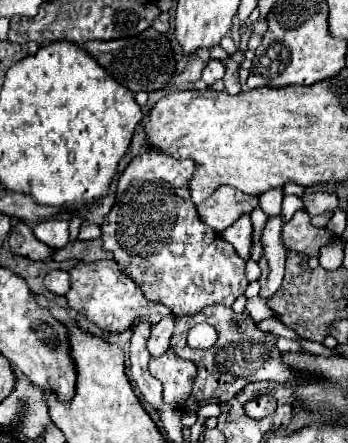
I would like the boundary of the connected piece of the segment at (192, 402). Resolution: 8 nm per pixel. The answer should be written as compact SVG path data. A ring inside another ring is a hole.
M208 306L194 316L176 318L170 348L180 358L192 360L198 366L198 374L196 374L196 380L194 380L194 386L192 386L192 392L188 398L188 406L194 412L204 404L228 402L236 392L240 392L250 382L274 380L280 384L284 384L284 382L292 384L296 380L300 380L300 372L296 372L294 368L288 368L288 364L284 364L280 360L280 350L276 348L276 336L258 330L256 322L250 318L248 312L236 314L236 312L232 312L232 308L226 308L226 306ZM198 322L212 324L220 334L218 342L208 350L194 350L186 344L188 330ZM234 324L238 324L238 328L234 328Z

